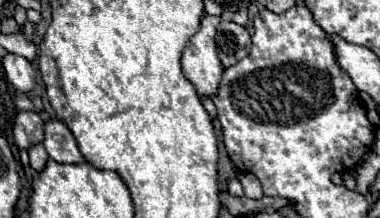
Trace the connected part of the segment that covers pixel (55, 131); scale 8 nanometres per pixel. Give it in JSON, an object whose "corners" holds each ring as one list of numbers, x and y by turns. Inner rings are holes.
{"corners":[[49,119,45,121,43,131,45,131,43,145,53,161,57,163,81,163,83,161,83,155,75,143,75,137,63,121]]}

